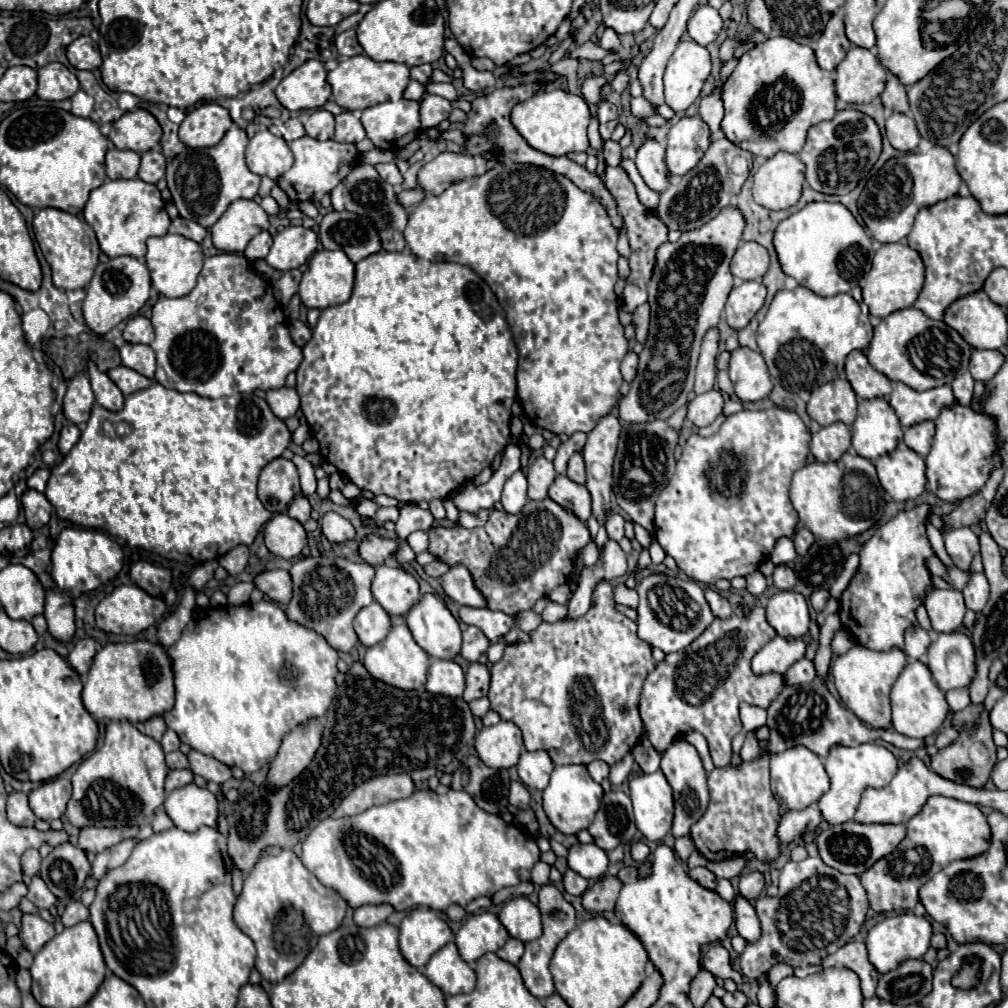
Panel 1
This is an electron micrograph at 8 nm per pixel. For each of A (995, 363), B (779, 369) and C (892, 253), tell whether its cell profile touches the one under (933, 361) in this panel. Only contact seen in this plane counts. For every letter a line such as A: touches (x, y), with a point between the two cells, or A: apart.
A: touches (969, 359)
B: touches (871, 339)
C: touches (895, 311)

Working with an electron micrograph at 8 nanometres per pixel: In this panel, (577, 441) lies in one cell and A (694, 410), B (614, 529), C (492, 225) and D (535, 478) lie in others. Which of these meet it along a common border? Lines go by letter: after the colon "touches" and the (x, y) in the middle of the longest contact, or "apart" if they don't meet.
A: apart
B: apart
C: touches (577, 431)
D: touches (553, 468)

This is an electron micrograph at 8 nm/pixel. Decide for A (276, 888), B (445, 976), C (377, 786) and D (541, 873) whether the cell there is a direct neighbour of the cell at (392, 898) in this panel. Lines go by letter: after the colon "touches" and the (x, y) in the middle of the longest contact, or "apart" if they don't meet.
A: touches (322, 883)
B: apart
C: touches (373, 805)
D: touches (531, 870)

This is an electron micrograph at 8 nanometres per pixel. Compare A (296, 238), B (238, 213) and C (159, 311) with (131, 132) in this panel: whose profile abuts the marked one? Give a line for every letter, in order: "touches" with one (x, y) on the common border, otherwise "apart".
A: apart
B: apart
C: apart

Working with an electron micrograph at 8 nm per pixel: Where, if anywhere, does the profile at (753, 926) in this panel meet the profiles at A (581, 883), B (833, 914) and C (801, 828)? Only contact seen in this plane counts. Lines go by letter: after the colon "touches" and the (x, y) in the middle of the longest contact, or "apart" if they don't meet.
A: apart
B: touches (759, 923)
C: apart

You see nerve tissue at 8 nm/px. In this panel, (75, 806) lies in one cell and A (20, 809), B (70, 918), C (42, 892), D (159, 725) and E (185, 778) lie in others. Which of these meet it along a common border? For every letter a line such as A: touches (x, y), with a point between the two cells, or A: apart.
A: apart
B: apart
C: apart
D: touches (146, 735)
E: touches (165, 780)

